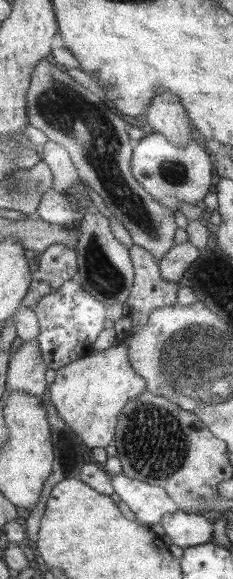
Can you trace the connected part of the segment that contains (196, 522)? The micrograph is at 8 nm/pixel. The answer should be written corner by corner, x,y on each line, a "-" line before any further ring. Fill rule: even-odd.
180,509
174,514
167,514
163,518
162,526
166,532
166,539
184,550
209,543
213,539
213,520
203,513
187,513

